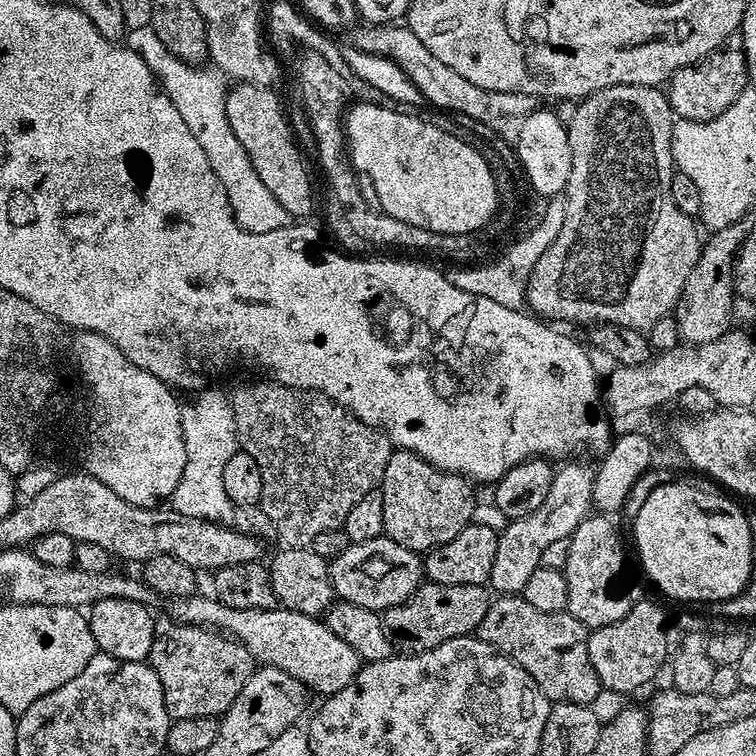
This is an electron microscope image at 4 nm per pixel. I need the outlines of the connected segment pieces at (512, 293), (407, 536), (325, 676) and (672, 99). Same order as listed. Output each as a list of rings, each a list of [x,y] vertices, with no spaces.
[[[552,198],[544,208],[544,221],[537,228],[532,228],[521,240],[516,240],[497,260],[489,264],[480,264],[477,268],[456,268],[447,273],[448,280],[458,286],[458,290],[466,290],[466,294],[478,294],[478,298],[490,298],[490,302],[498,302],[502,306],[523,309],[528,294],[528,279],[542,254],[558,238],[558,230],[562,230],[562,222],[566,222],[564,200]]]
[[[393,450],[378,489],[382,494],[384,535],[417,554],[426,554],[431,548],[450,542],[454,534],[472,523],[472,511],[478,501],[472,497],[472,488],[463,476],[435,468],[418,454]]]
[[[200,595],[175,597],[171,601],[173,616],[171,619],[177,624],[193,624],[199,628],[210,627],[224,633],[225,636],[231,636],[233,640],[242,642],[246,650],[250,650],[253,660],[261,665],[272,664],[278,670],[286,670],[290,678],[298,678],[298,682],[305,684],[313,693],[321,692],[319,694],[321,697],[327,698],[342,690],[361,670],[362,661],[358,653],[350,650],[350,646],[346,646],[346,642],[342,642],[342,638],[338,638],[338,634],[334,634],[334,630],[330,630],[323,619],[298,614],[294,610],[279,606],[270,610],[238,610],[234,606],[226,606],[217,600],[215,595]]]
[[[734,35],[731,36],[727,44],[719,50],[711,52],[698,63],[679,68],[666,85],[666,95],[669,106],[679,119],[709,120],[710,118],[718,118],[718,114],[722,114],[722,110],[729,108],[734,102],[734,98],[738,98],[738,94],[742,94],[742,90],[749,87],[749,84],[748,63],[744,60],[744,42],[739,35]]]

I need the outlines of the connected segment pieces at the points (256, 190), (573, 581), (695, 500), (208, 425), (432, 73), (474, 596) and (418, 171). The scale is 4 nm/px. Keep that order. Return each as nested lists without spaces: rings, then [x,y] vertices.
[[[151,26],[127,29],[126,44],[140,55],[146,66],[150,66],[164,93],[168,95],[170,102],[174,102],[174,107],[178,114],[182,114],[186,126],[190,126],[194,138],[198,138],[206,158],[210,158],[214,174],[218,174],[218,182],[226,186],[226,198],[230,198],[238,226],[254,234],[266,234],[266,230],[278,230],[290,223],[286,206],[282,206],[282,202],[278,202],[278,198],[274,198],[274,194],[270,194],[269,188],[262,183],[262,178],[258,178],[258,170],[254,170],[250,154],[242,150],[242,142],[238,142],[234,130],[230,130],[230,122],[226,118],[229,85],[224,73],[215,66],[187,64],[182,58],[170,54],[170,50],[166,50],[165,44],[158,39],[158,34],[154,34]]]
[[[589,514],[567,539],[570,554],[566,554],[566,566],[562,569],[568,591],[567,612],[590,630],[618,622],[618,618],[625,616],[630,607],[630,599],[624,593],[624,584],[620,581],[624,576],[624,548],[620,545],[620,532],[612,520],[615,519],[608,514]]]
[[[679,482],[660,485],[653,490],[643,503],[642,510],[631,521],[636,552],[640,555],[640,564],[644,567],[645,574],[666,595],[673,596],[676,600],[729,600],[744,591],[750,578],[750,570],[754,566],[754,542],[750,538],[749,513],[743,512],[731,495],[720,492],[707,492],[704,488]]]
[[[197,391],[193,395],[196,397],[189,404],[185,403],[181,407],[182,434],[186,442],[186,470],[182,470],[182,478],[179,479],[178,486],[170,498],[170,504],[178,514],[186,514],[190,518],[202,518],[215,524],[231,525],[234,506],[230,498],[226,498],[226,489],[222,486],[222,470],[226,467],[226,462],[230,462],[230,458],[238,450],[234,410],[227,391],[225,393],[208,391]]]
[[[364,22],[361,25],[361,28],[353,27],[351,29],[351,31],[353,30],[351,43],[358,50],[365,51],[366,54],[392,59],[405,71],[410,81],[414,82],[414,86],[421,91],[423,99],[428,104],[432,103],[436,110],[443,110],[448,114],[459,114],[468,122],[476,122],[472,120],[513,120],[516,122],[529,116],[531,112],[537,111],[538,100],[535,96],[517,92],[482,90],[482,86],[474,86],[474,82],[462,78],[462,74],[457,74],[455,70],[450,70],[450,66],[446,66],[446,62],[434,58],[434,54],[430,54],[430,50],[426,50],[426,46],[422,46],[422,42],[418,42],[412,29],[407,26],[401,26],[396,22],[390,24]]]
[[[424,582],[421,583],[418,590],[414,590],[414,594],[410,594],[410,598],[406,598],[406,602],[398,602],[398,606],[390,606],[385,610],[382,614],[382,623],[388,635],[399,643],[401,640],[408,647],[405,649],[409,653],[425,652],[442,642],[450,642],[450,638],[473,635],[476,627],[482,622],[482,618],[486,618],[486,610],[492,605],[492,601],[493,597],[490,595],[489,589],[483,584],[442,586],[441,584]]]
[[[356,102],[343,114],[344,139],[350,164],[361,168],[368,175],[376,191],[379,211],[393,216],[410,226],[418,226],[432,232],[450,235],[477,233],[486,228],[496,216],[500,204],[500,189],[496,187],[496,174],[484,154],[474,146],[454,138],[446,130],[432,124],[431,119],[411,116],[411,111],[395,107],[383,108],[383,103]]]

